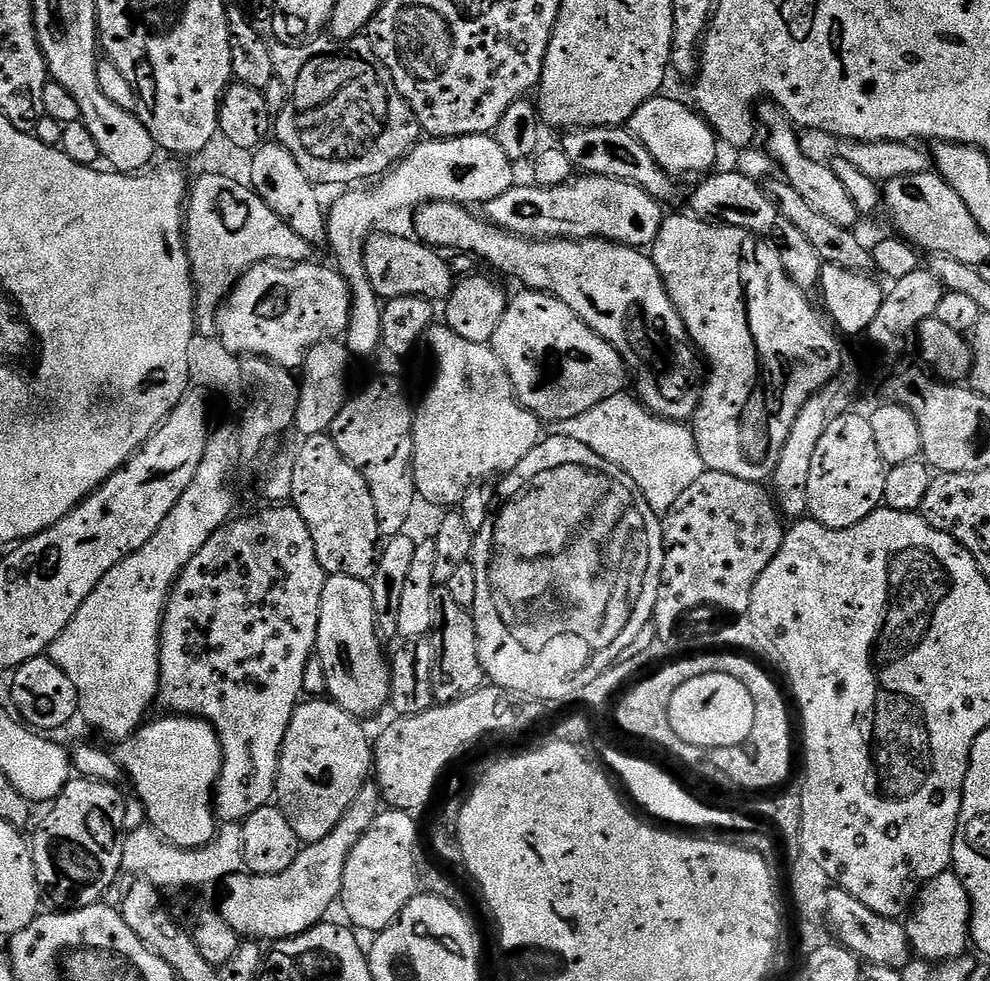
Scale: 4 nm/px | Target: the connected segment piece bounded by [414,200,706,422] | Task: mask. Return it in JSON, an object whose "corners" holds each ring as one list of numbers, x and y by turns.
{"corners":[[430,200,415,209,416,232,423,243,437,249,452,248,456,252,467,252,477,258,489,260,500,272,521,280,525,289,533,292,547,292,556,296,582,322,586,322,606,342,620,351,621,356,633,369,644,368,644,376,636,380,635,395,648,411,665,420,691,421,700,402,702,381,706,372,702,367,702,356,690,334,668,297,666,286,654,266,651,255,639,248,628,248,624,244,613,244,610,240,528,240,525,236,515,236,490,223,483,215,475,216,465,205]]}

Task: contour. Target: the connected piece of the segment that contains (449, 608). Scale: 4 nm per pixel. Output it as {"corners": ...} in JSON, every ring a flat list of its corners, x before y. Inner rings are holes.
{"corners":[[447,586,437,587,436,603,438,611,436,614,436,627,434,629,434,679,432,689,436,695,435,703,441,705,449,704,474,694,479,688,485,687,486,677,484,666,480,661,481,633,476,630,475,615,469,609,458,606,458,602,454,602,454,598,450,598,450,590]]}

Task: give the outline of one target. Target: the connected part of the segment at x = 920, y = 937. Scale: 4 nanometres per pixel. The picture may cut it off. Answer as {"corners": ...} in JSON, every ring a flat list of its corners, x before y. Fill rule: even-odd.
{"corners":[[949,870,938,874,929,884,921,888,907,917,906,927,912,951,924,960,936,960,935,962,957,960,969,951,971,923,972,903,968,901,966,886,962,886,955,871]]}

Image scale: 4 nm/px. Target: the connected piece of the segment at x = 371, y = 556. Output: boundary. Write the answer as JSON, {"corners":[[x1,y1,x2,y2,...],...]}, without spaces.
{"corners":[[331,435,310,436,303,441,300,454,292,469,291,507,302,514,306,526,310,530,310,538,314,538,314,550,318,554,318,562,322,562,324,571,329,576,345,576,371,581,380,563,382,537,378,526,378,514,374,514,374,498,370,494,370,486,366,486,366,478,344,457,342,450,332,441]]}

